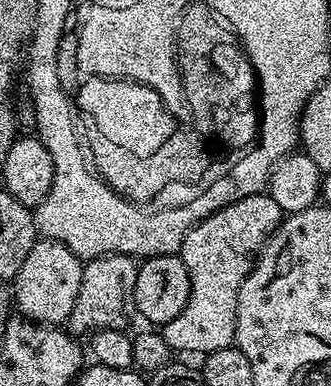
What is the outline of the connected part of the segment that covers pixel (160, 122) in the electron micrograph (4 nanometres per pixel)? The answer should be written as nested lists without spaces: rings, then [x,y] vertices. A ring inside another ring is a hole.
[[[94,75],[83,80],[84,84],[80,87],[80,92],[74,95],[75,106],[81,104],[92,112],[95,120],[100,123],[108,136],[111,136],[116,143],[123,144],[129,151],[139,152],[144,155],[145,152],[156,151],[156,147],[164,142],[165,136],[172,129],[171,119],[168,117],[167,110],[160,105],[162,97],[153,87],[148,87],[144,83],[135,83],[133,79],[107,79],[105,75]]]

